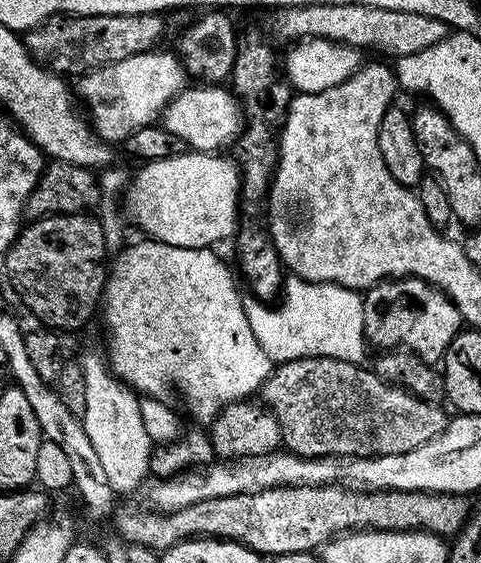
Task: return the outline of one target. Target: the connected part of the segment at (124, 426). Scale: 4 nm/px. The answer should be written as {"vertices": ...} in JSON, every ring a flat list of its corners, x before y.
{"vertices":[[88,349,78,360,86,383,86,406,80,414,84,431,88,434,105,476,115,494,122,495,138,488,149,476,149,457,154,444,149,439,141,417,139,398,119,378,114,377,103,352]]}

